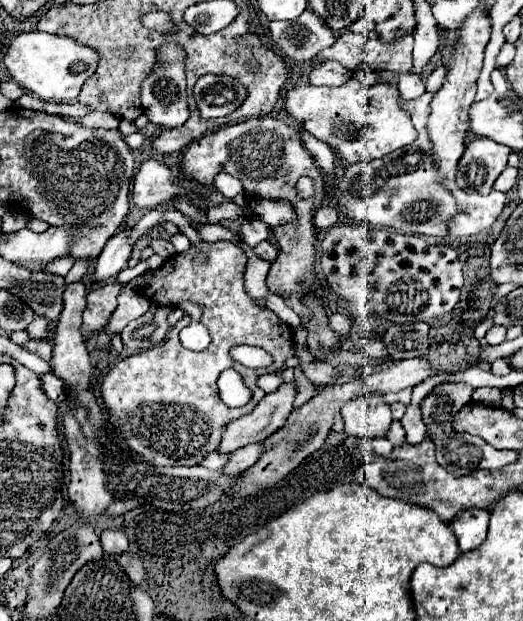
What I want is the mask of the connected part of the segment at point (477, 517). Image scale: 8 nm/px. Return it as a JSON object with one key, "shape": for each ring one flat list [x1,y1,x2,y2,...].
{"shape":[[485,508,463,510,451,520,461,552,475,550,479,544,483,544,487,536,487,524,489,524,489,510]]}

